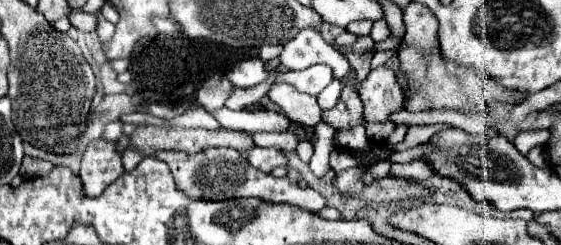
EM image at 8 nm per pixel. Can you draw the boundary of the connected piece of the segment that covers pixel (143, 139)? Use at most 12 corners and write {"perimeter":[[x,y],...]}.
{"perimeter":[[141,125],[123,151],[131,171],[143,157],[175,149],[199,153],[233,147],[241,155],[253,137],[227,129],[167,129]]}

